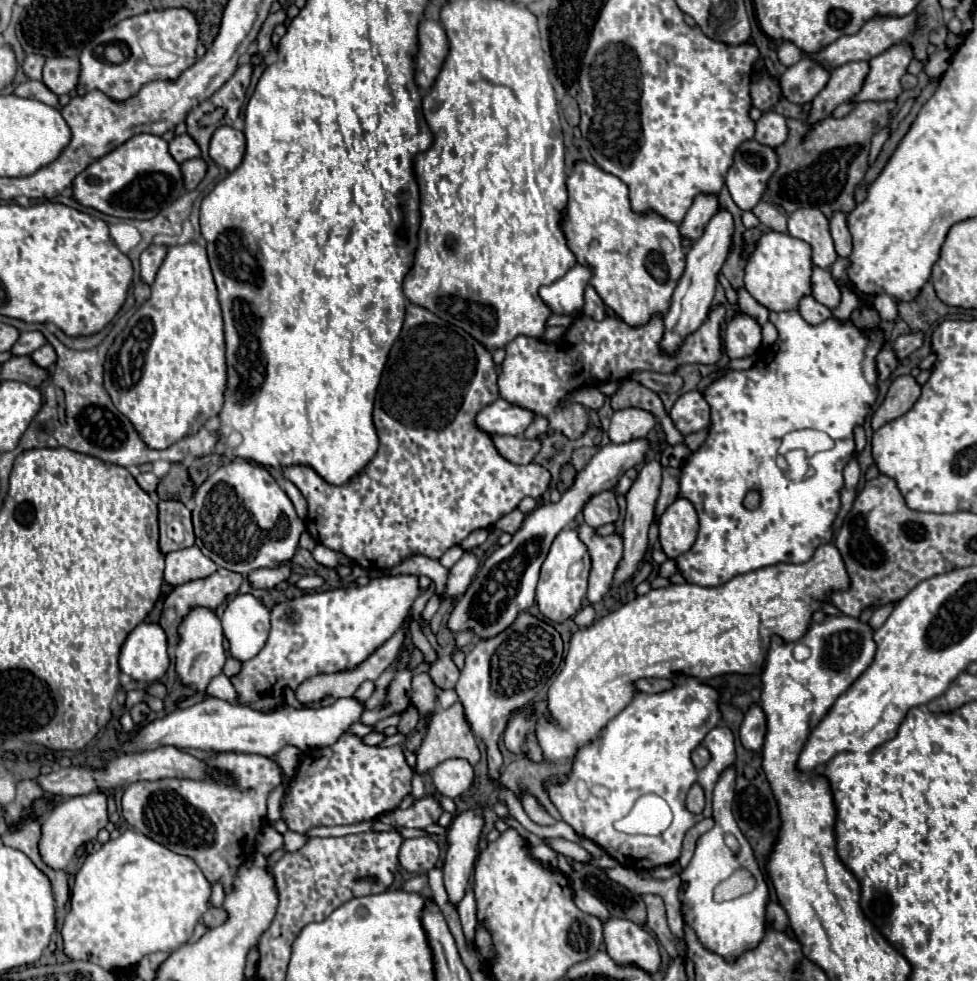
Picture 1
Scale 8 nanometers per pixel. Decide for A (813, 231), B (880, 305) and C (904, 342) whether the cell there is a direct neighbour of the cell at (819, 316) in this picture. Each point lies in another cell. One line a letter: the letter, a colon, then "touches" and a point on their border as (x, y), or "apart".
A: apart
B: apart
C: apart

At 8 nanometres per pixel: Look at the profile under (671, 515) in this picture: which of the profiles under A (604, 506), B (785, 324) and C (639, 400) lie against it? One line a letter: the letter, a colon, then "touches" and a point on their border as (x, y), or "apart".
A: apart
B: touches (698, 523)
C: apart

